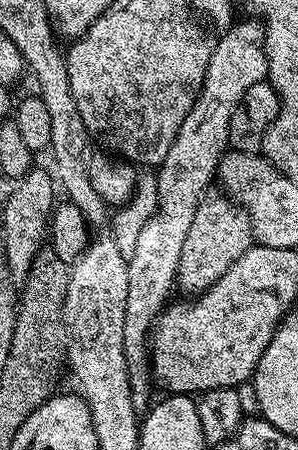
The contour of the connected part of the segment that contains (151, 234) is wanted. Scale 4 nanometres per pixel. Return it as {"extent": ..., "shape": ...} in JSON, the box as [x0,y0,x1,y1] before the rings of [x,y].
{"extent":[123,21,269,412],"shape":[[[234,21],[229,31],[219,40],[215,52],[211,56],[211,64],[207,64],[207,76],[203,80],[201,94],[195,100],[191,112],[187,112],[187,120],[179,128],[175,136],[175,144],[167,152],[167,156],[156,167],[157,179],[157,211],[143,224],[135,242],[135,248],[128,255],[129,271],[127,272],[127,320],[123,320],[123,348],[129,365],[129,383],[135,408],[141,412],[150,405],[149,386],[151,387],[151,367],[149,365],[149,340],[153,332],[153,323],[165,309],[174,293],[179,268],[179,256],[183,256],[183,243],[187,240],[187,231],[191,228],[191,220],[195,220],[195,208],[210,193],[217,176],[217,165],[221,157],[230,149],[229,129],[231,116],[235,116],[235,108],[247,96],[247,91],[260,82],[266,81],[269,73],[267,56],[265,55],[265,28],[260,21]]]}

